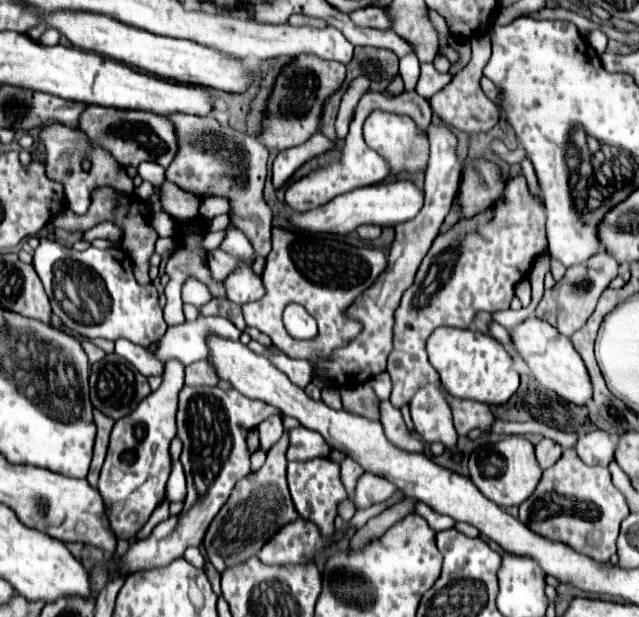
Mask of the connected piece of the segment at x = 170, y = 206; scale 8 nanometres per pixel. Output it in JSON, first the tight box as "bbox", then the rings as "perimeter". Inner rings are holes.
{"bbox":[160,182,200,220],"perimeter":[[[164,182],[160,188],[162,194],[162,206],[168,214],[172,214],[176,220],[190,220],[194,216],[198,216],[198,206],[200,206],[200,198],[192,196],[190,192],[184,192],[182,188],[178,188],[172,182]]]}

